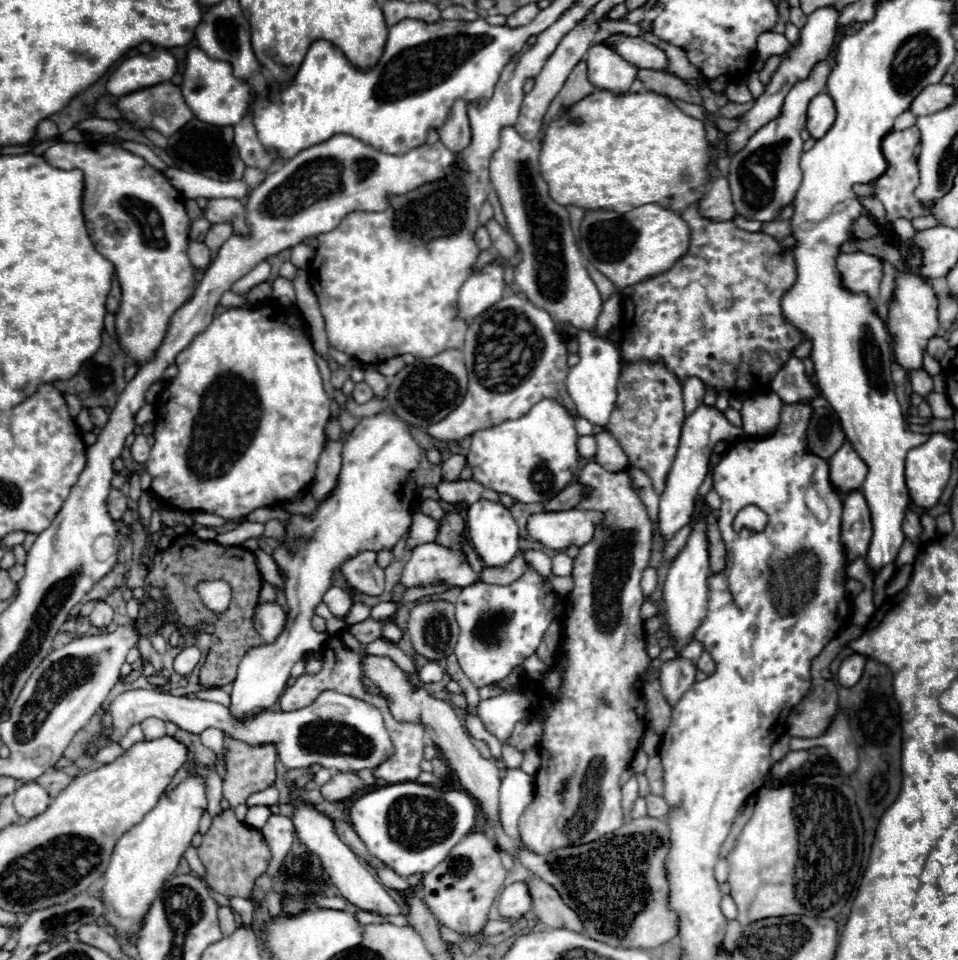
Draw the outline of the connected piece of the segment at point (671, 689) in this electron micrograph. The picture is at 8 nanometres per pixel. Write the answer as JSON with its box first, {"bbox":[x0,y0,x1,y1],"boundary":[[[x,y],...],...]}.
{"bbox":[660,656,696,706],"boundary":[[[682,656],[662,664],[660,688],[670,706],[676,706],[682,694],[694,684],[694,676],[696,676],[696,664]]]}

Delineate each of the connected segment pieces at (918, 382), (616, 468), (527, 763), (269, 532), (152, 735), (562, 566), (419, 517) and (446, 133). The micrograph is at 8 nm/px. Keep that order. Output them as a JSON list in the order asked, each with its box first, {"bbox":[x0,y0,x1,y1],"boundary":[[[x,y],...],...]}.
[{"bbox":[908,368,932,396],"boundary":[[[922,368],[920,370],[912,370],[908,378],[910,378],[910,386],[912,386],[912,390],[916,394],[926,396],[926,394],[932,392],[932,378],[928,376],[926,370],[922,370]]]},{"bbox":[596,430,628,472],"boundary":[[[602,430],[598,436],[596,436],[596,442],[598,442],[598,452],[596,452],[596,462],[608,470],[608,472],[620,472],[628,466],[628,458],[626,454],[622,452],[622,448],[616,444],[614,436],[606,430]]]},{"bbox":[522,748,540,776],"boundary":[[[530,748],[524,752],[524,762],[522,762],[522,770],[530,776],[534,776],[540,768],[540,750],[538,748]]]},{"bbox":[264,520,284,538],"boundary":[[[268,520],[266,524],[264,524],[264,534],[266,536],[270,536],[270,538],[284,538],[284,526],[278,522],[278,520]]]},{"bbox":[142,718,166,740],"boundary":[[[148,718],[142,722],[142,730],[144,730],[144,736],[146,740],[156,740],[156,738],[162,738],[166,736],[166,726],[162,720],[158,718]]]},{"bbox":[552,552,574,576],"boundary":[[[558,552],[552,558],[552,572],[556,576],[568,576],[572,572],[572,566],[574,566],[574,560],[566,552]]]},{"bbox":[408,506,440,548],"boundary":[[[418,506],[414,508],[414,520],[410,526],[410,540],[408,546],[414,548],[422,542],[434,542],[438,536],[438,528],[440,524],[436,520],[432,520],[430,516],[426,516]]]},{"bbox":[438,98,470,152],"boundary":[[[460,98],[452,104],[452,110],[450,110],[446,122],[442,126],[438,126],[438,134],[440,134],[440,140],[444,142],[444,146],[452,152],[460,152],[468,146],[470,126],[468,126],[466,108],[462,106]]]}]

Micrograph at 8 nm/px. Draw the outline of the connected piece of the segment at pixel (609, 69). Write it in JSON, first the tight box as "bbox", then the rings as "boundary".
{"bbox":[588,42,638,94],"boundary":[[[596,42],[588,50],[588,78],[590,82],[612,94],[626,94],[630,84],[636,80],[638,68],[632,68],[626,60],[620,60],[612,48],[604,48],[604,44]]]}

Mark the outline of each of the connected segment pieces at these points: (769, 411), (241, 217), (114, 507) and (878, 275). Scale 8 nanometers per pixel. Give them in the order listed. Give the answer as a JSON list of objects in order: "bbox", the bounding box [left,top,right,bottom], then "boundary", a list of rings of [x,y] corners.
[{"bbox":[740,392,784,438],"boundary":[[[758,392],[744,400],[744,406],[740,410],[742,414],[742,430],[748,436],[764,438],[776,432],[780,422],[780,410],[784,402],[774,392]]]},{"bbox":[202,198,250,236],"boundary":[[[210,198],[206,208],[202,210],[202,216],[210,224],[232,224],[234,234],[248,236],[250,228],[246,224],[246,210],[242,208],[242,202],[236,198]]]},{"bbox":[108,488,126,520],"boundary":[[[112,488],[110,490],[110,496],[108,496],[108,512],[110,512],[110,516],[112,516],[112,520],[122,520],[122,516],[124,516],[124,512],[126,512],[126,496],[120,492],[120,490],[116,490],[116,488]]]},{"bbox":[836,252,882,300],"boundary":[[[854,252],[838,254],[836,268],[842,280],[842,286],[854,294],[868,294],[870,300],[878,298],[880,280],[882,280],[882,262],[876,256]]]}]

